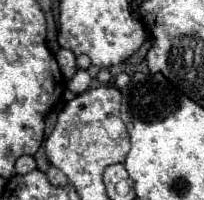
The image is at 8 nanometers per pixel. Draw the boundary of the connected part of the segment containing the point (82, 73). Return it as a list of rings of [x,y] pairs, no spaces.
[[[78,69],[76,75],[68,81],[68,89],[72,93],[82,93],[82,91],[86,91],[90,87],[90,83],[92,83],[92,77],[88,75],[88,71],[86,69]]]

